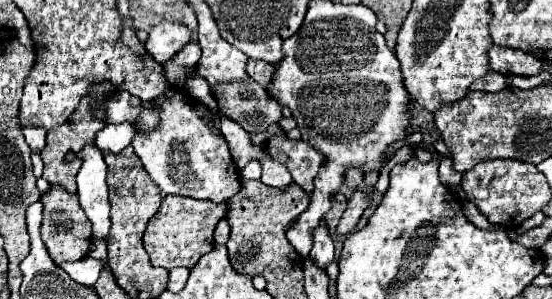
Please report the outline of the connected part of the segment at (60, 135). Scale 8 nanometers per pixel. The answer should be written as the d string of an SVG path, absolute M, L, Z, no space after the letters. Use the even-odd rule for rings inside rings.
M97 82L97 84L93 84L93 88L89 90L89 94L81 98L79 106L77 106L75 112L67 118L67 122L61 124L57 130L53 130L53 132L47 134L47 144L45 144L45 148L41 150L41 160L43 160L43 164L45 164L45 168L43 168L43 178L45 178L49 184L65 186L65 190L77 190L77 186L75 186L75 176L77 176L77 172L79 172L79 168L81 168L81 158L77 156L73 162L65 162L65 152L73 150L75 154L79 154L79 152L83 150L83 146L95 142L97 130L101 130L103 126L107 126L103 120L99 120L99 118L95 116L95 104L99 104L99 106L105 104L115 92L117 92L117 88L115 88L111 82Z

